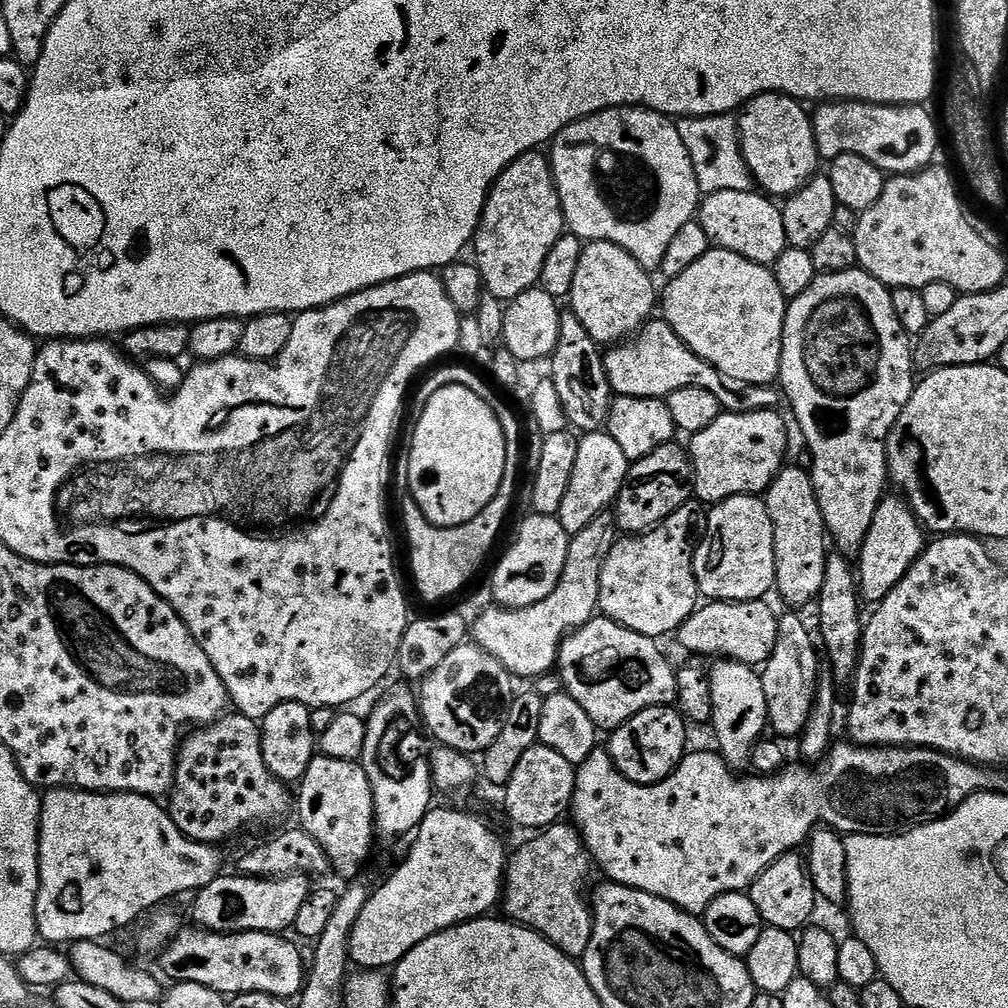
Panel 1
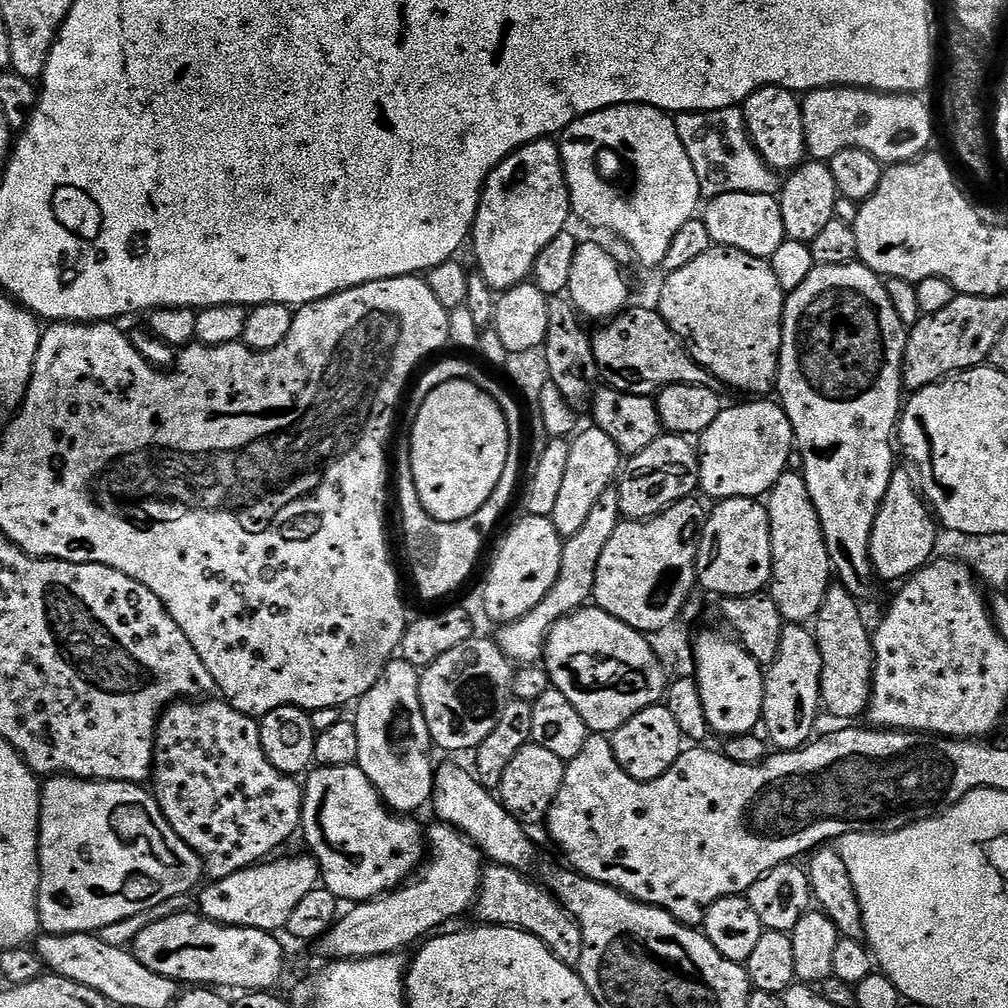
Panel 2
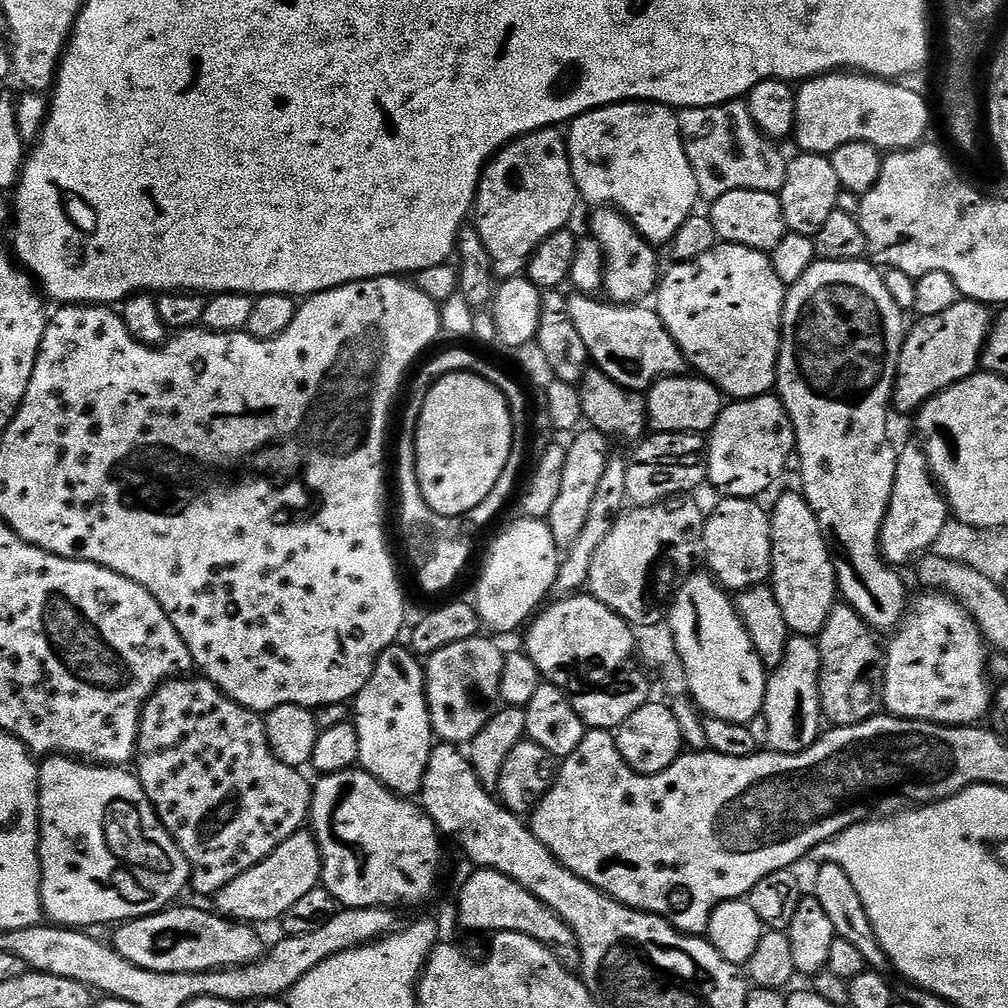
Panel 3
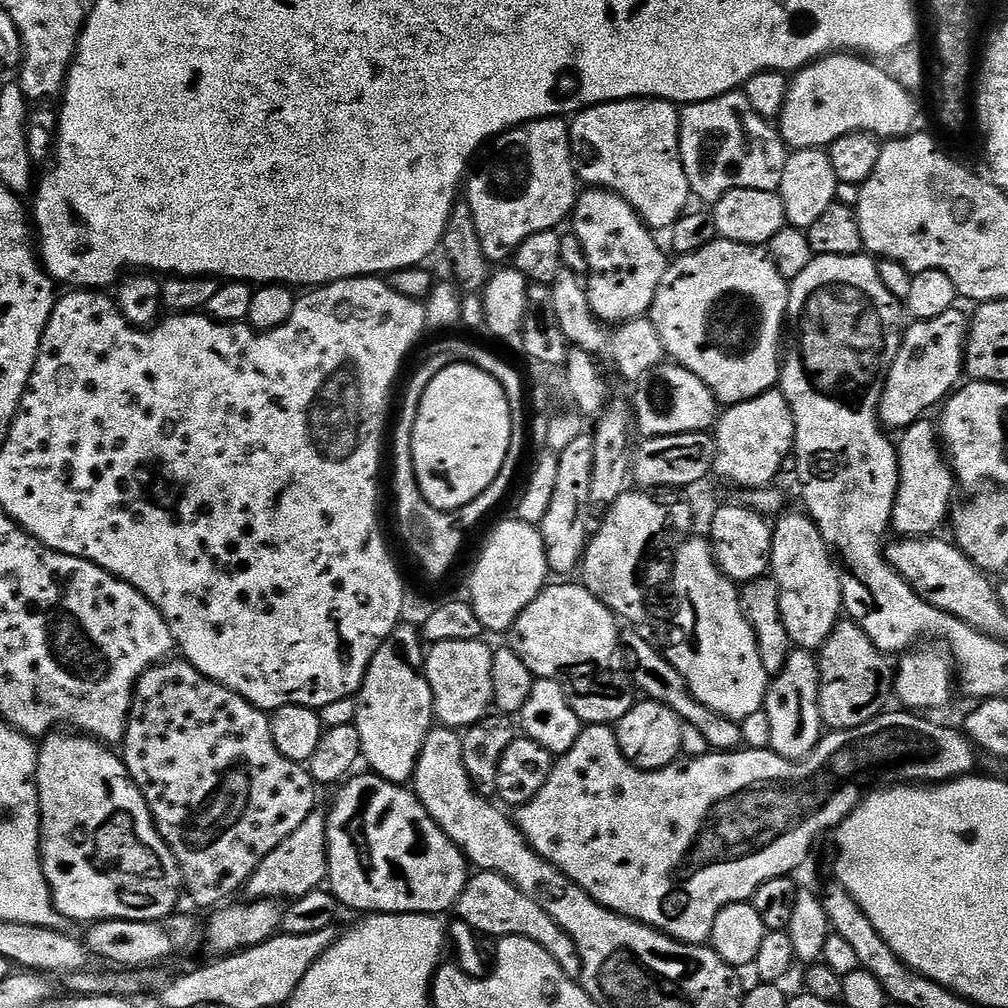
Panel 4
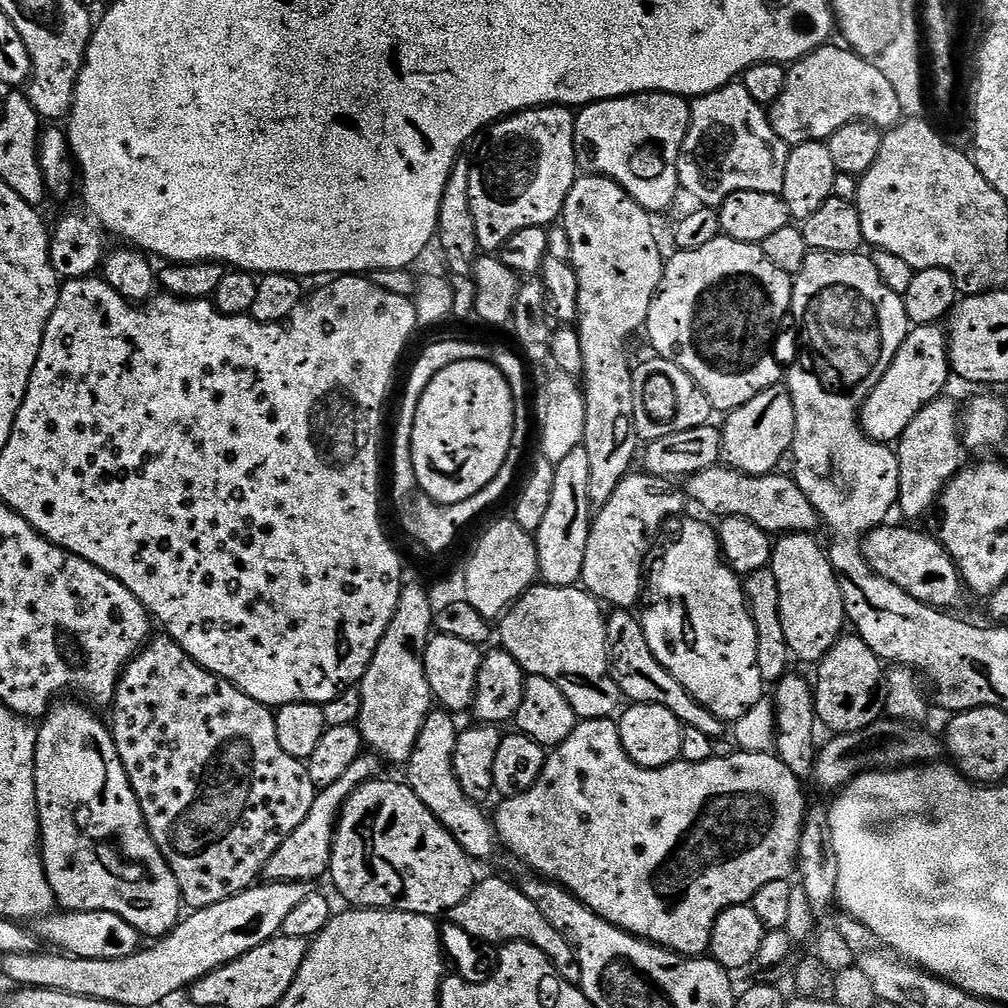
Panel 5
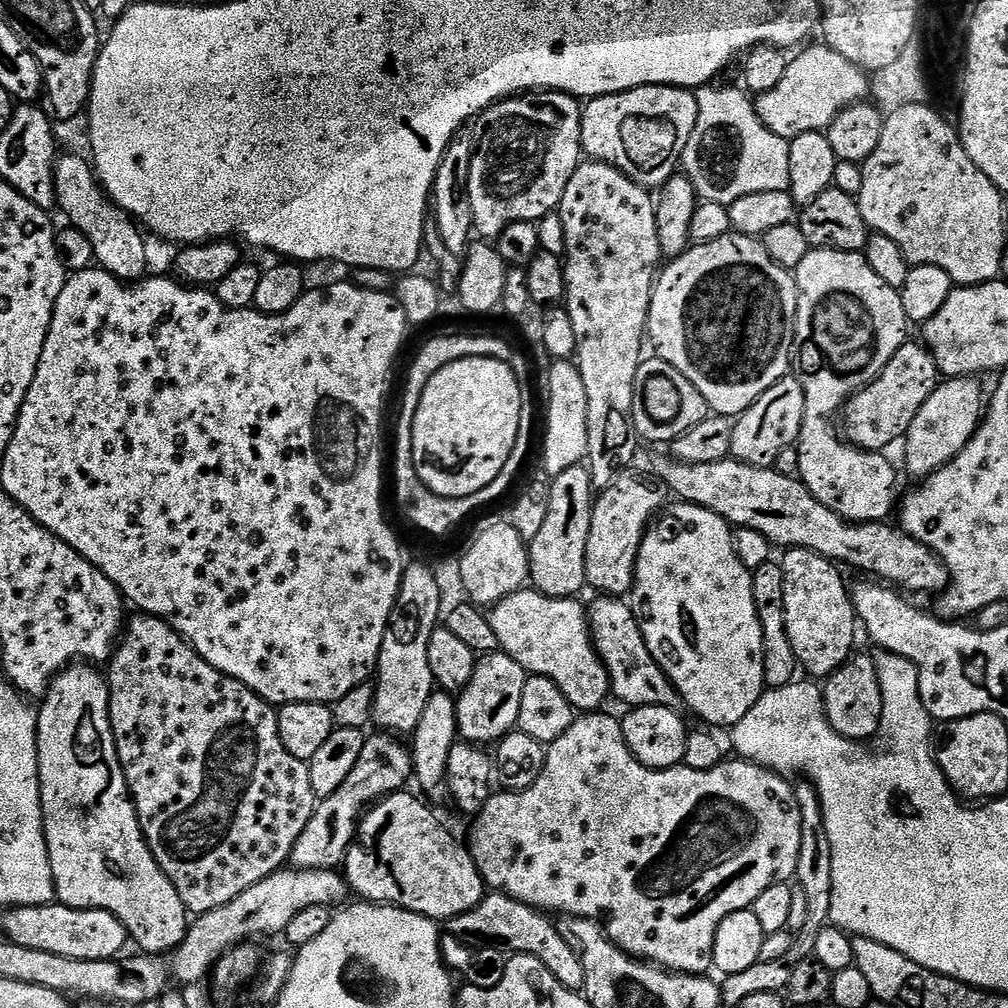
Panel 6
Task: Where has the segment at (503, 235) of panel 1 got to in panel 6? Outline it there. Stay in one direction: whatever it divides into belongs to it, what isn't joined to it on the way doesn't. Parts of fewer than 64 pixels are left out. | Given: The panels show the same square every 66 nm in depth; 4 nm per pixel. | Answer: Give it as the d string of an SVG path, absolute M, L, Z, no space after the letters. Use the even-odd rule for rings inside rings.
M532 90L527 94L511 96L508 100L499 100L483 113L484 133L479 133L468 179L470 210L474 214L474 232L477 237L488 242L495 241L502 230L506 230L506 226L514 222L538 222L559 209L562 194L566 194L566 186L582 162L581 111L581 101L575 96L565 92Z

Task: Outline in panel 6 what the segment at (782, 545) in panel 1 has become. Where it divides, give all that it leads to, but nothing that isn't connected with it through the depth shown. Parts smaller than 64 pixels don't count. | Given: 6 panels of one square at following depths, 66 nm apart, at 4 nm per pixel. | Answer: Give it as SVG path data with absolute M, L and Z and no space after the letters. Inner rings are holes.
M794 548L783 553L784 560L779 561L780 569L784 572L784 589L786 590L786 634L790 638L790 646L794 646L794 654L796 655L796 663L801 669L804 668L812 676L820 676L819 678L827 678L832 675L833 672L839 670L841 665L847 661L854 652L852 647L856 644L856 628L858 632L858 621L856 618L856 611L852 605L852 598L850 595L849 585L844 585L844 580L840 577L841 569L837 567L833 561L828 560L824 556L820 556L816 552L811 552L805 548Z

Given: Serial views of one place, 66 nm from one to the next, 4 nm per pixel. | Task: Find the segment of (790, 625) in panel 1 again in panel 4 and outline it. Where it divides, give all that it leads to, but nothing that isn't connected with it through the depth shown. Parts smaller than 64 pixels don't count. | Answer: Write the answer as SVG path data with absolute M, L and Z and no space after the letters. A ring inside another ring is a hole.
M794 650L786 666L771 677L764 699L763 714L768 720L768 748L787 760L807 760L822 735L820 719L820 665L808 650Z

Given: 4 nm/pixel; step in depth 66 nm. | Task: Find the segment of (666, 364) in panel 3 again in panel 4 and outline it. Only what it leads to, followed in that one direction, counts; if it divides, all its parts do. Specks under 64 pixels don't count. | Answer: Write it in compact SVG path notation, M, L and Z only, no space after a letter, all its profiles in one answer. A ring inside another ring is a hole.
M562 270L556 281L550 285L550 299L552 309L558 314L559 325L562 326L562 332L566 334L569 345L598 356L600 352L599 359L605 365L608 363L622 379L639 382L665 363L666 353L662 346L662 338L652 325L651 319L627 320L625 324L615 325L614 329L605 326L592 312L585 281L577 273ZM575 316L584 316L584 324L571 324L568 320L574 319Z

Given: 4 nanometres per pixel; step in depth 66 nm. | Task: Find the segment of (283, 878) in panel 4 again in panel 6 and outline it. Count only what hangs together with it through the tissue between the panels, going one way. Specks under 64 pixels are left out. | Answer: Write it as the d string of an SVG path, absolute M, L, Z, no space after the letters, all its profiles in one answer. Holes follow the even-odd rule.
M392 734L369 735L362 746L362 754L358 754L358 762L354 762L354 770L346 777L346 782L334 790L334 794L323 797L317 803L310 822L306 822L306 830L294 842L294 850L290 861L291 867L302 870L339 869L344 863L348 847L356 839L356 829L360 826L360 817L366 809L376 801L401 791L407 780L413 779L412 753L407 747L399 744Z

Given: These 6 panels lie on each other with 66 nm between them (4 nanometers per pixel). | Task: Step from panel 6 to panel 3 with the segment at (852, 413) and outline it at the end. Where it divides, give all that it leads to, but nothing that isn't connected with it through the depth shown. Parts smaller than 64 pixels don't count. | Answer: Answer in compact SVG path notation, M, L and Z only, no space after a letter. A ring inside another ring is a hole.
M961 298L957 304L950 306L950 310L925 316L913 328L911 325L904 338L896 371L895 411L897 408L900 412L915 413L931 396L973 376L981 367L993 319L994 312L989 305Z

